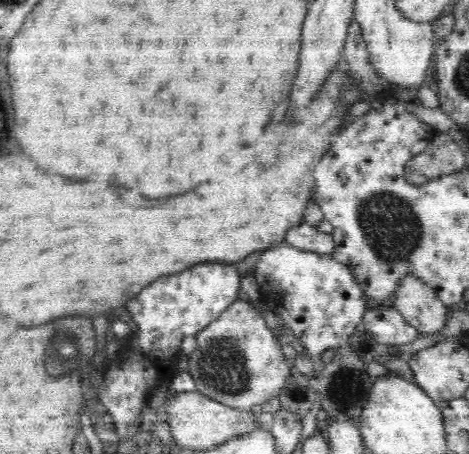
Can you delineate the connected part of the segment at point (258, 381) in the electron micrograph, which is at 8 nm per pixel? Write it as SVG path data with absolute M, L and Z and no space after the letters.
M238 297L222 312L220 318L206 325L195 334L195 337L196 348L191 355L185 357L183 367L192 375L196 391L216 402L221 402L224 406L249 410L256 404L270 402L279 396L280 390L284 388L286 380L292 374L288 360L282 353L279 337L272 333L258 309Z

